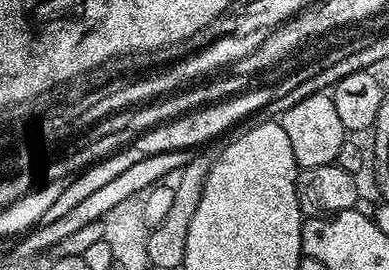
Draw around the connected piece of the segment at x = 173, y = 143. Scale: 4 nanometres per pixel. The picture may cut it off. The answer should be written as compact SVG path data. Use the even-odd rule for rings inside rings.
M302 71L282 79L280 85L276 84L273 88L266 86L258 90L253 90L253 88L247 89L215 104L209 104L208 106L196 109L189 115L181 116L171 122L162 123L153 129L144 131L134 142L134 147L141 154L128 154L125 149L121 149L116 152L116 155L92 165L84 172L82 170L78 175L73 177L70 187L56 199L56 202L52 202L50 209L48 209L47 217L59 218L60 216L64 216L65 213L76 208L77 204L80 204L85 197L89 197L91 193L95 193L97 189L101 189L101 187L113 181L115 177L119 177L126 169L132 168L133 164L138 163L147 154L170 150L192 150L195 149L194 146L204 144L218 137L250 114L258 110L259 112L263 111L267 104L271 103L274 98L284 96L287 92L292 92L293 88L296 88L297 84L302 83L305 77L305 73Z

